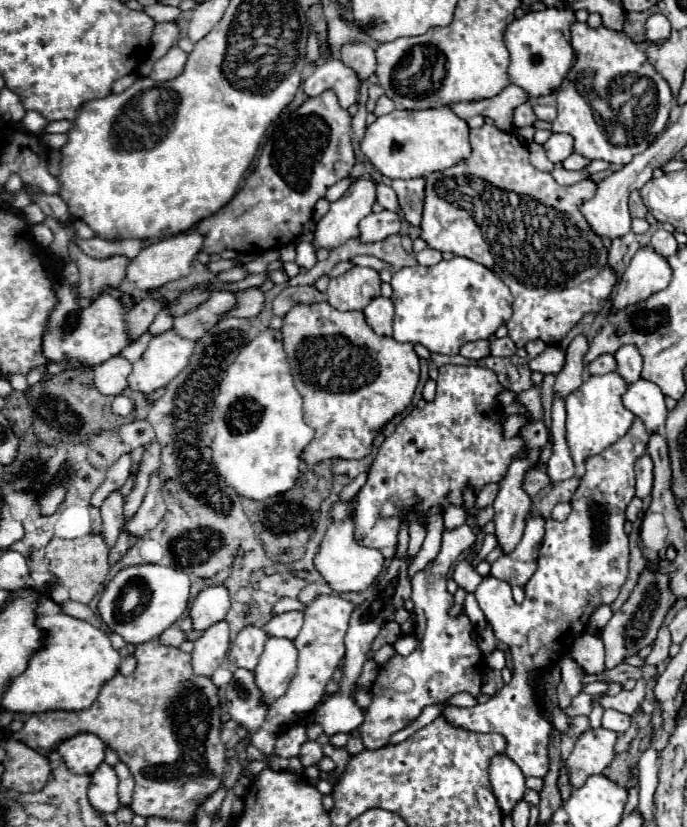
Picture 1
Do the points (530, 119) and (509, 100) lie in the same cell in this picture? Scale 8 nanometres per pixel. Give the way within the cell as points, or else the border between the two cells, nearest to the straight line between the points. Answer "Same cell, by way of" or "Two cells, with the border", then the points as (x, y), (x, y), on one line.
Two cells, with the border (514, 131), (514, 111), (520, 105), (526, 104), (530, 101)

